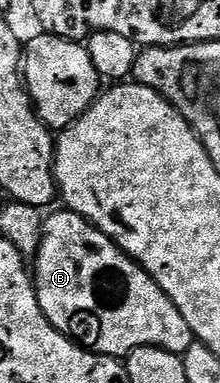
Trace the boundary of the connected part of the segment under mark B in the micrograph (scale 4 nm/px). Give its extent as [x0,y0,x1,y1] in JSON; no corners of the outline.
[34,208,194,360]

